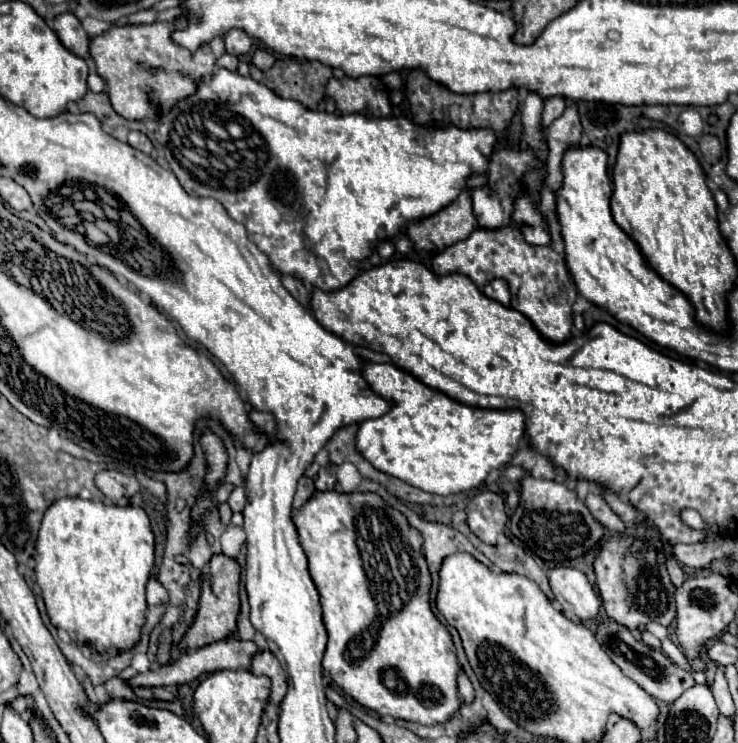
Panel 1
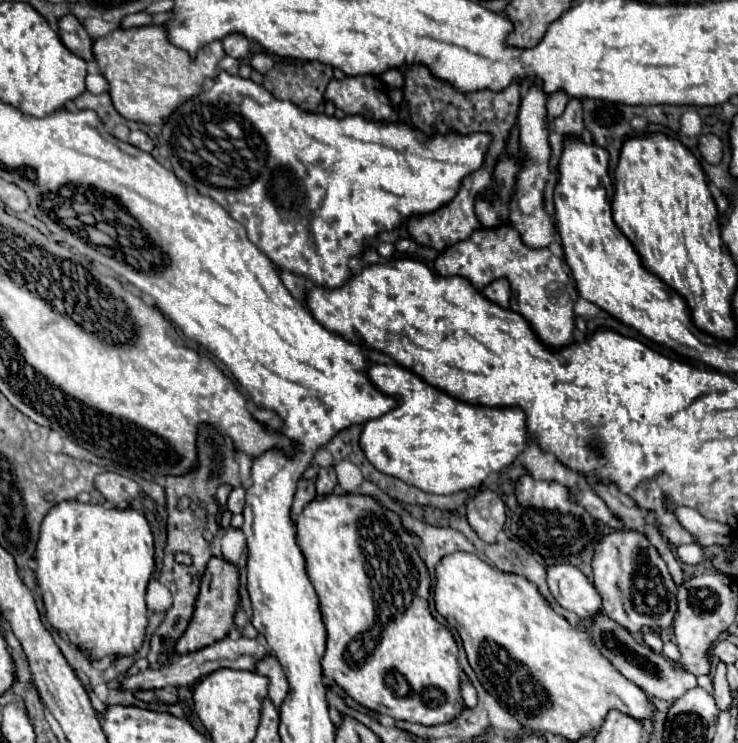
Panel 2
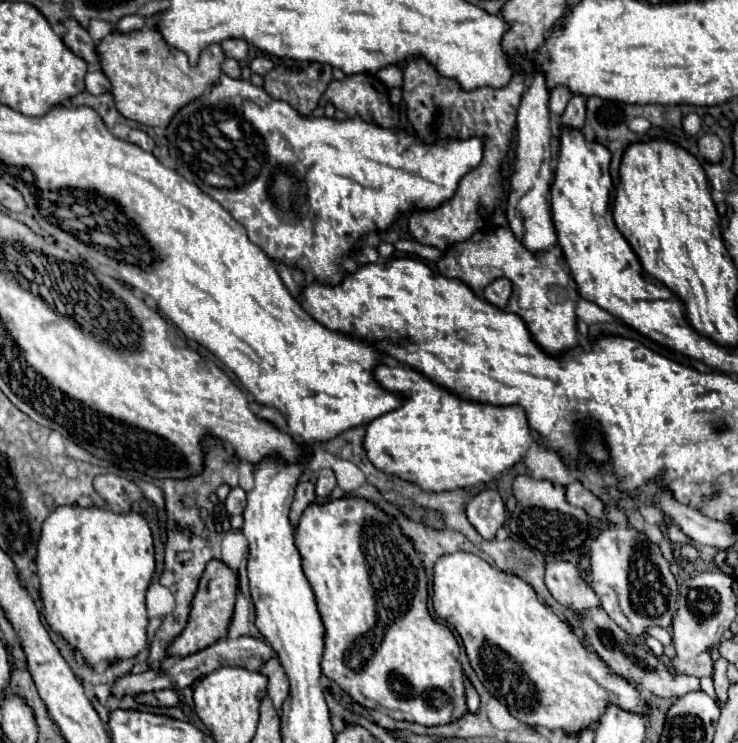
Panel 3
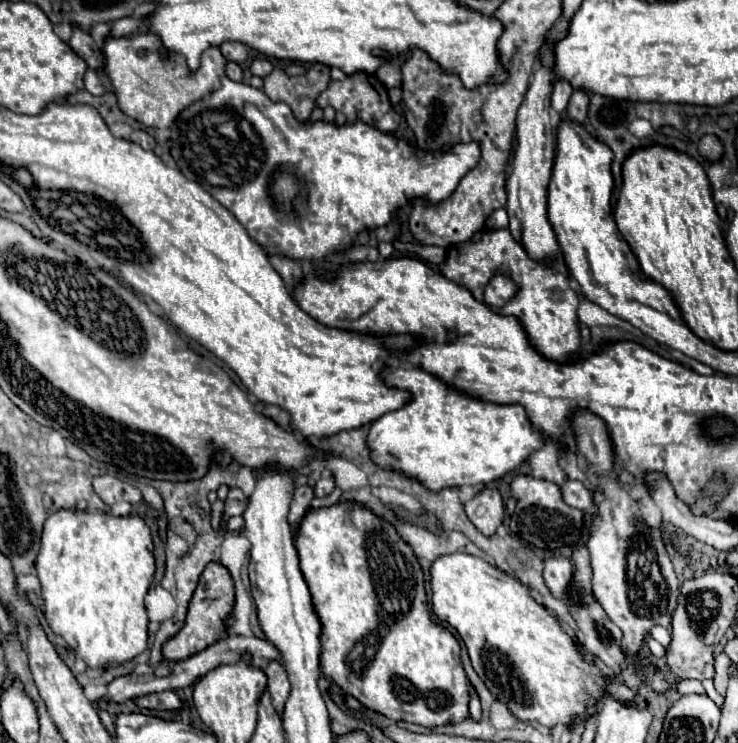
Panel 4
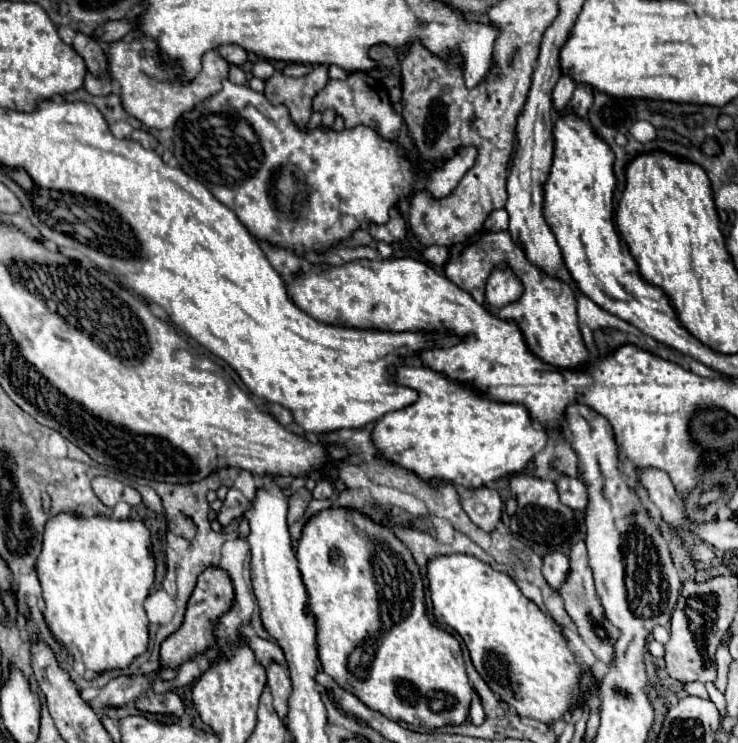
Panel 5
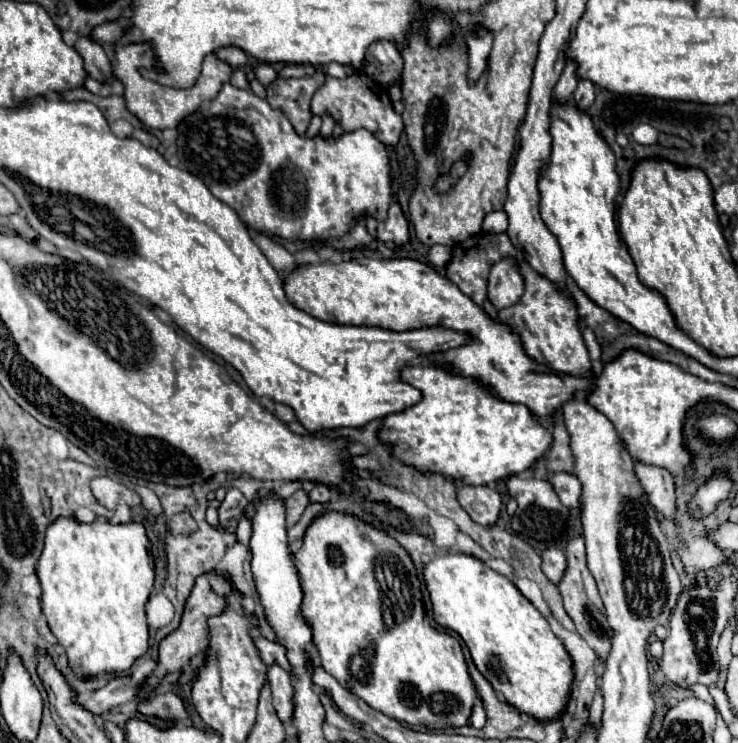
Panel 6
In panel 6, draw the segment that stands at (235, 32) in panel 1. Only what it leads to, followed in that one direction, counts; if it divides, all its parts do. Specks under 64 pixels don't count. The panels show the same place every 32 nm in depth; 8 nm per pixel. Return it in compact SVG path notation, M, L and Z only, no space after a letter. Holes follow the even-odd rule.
M224 46L224 48L220 48L220 50L216 52L216 56L218 56L220 60L228 62L232 68L240 68L240 66L246 64L246 54L244 54L240 48L236 48L236 46Z

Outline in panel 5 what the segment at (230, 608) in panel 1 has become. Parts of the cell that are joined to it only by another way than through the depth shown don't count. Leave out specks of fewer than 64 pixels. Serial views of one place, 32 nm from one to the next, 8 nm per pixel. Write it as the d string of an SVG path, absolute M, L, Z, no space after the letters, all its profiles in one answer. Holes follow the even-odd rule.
M208 566L198 577L192 598L190 598L190 604L186 608L182 628L178 632L174 632L174 636L170 636L170 640L162 642L160 662L168 668L176 668L178 664L206 652L206 648L210 648L216 642L214 628L218 624L218 618L230 610L232 602L234 602L234 586L232 586L228 572L218 568L218 566Z

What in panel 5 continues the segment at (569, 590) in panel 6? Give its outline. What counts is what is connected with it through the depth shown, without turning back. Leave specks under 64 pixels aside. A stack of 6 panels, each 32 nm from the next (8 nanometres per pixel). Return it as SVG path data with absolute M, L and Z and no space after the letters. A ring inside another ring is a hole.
M576 542L570 548L570 574L566 584L560 590L564 604L566 604L566 612L570 614L570 618L576 622L578 626L578 634L582 636L584 644L594 652L594 656L598 660L602 660L604 664L612 666L616 660L616 640L620 636L618 628L614 628L614 624L610 624L610 620L606 620L606 614L602 610L602 604L594 592L594 582L592 582L592 570L588 566L588 552L584 542Z

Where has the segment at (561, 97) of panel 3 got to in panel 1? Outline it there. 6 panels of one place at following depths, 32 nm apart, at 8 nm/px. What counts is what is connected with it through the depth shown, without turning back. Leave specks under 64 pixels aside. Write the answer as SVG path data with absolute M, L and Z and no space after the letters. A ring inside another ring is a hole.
M548 98L544 102L544 112L542 112L542 128L548 128L562 112L564 112L566 104L562 98Z

